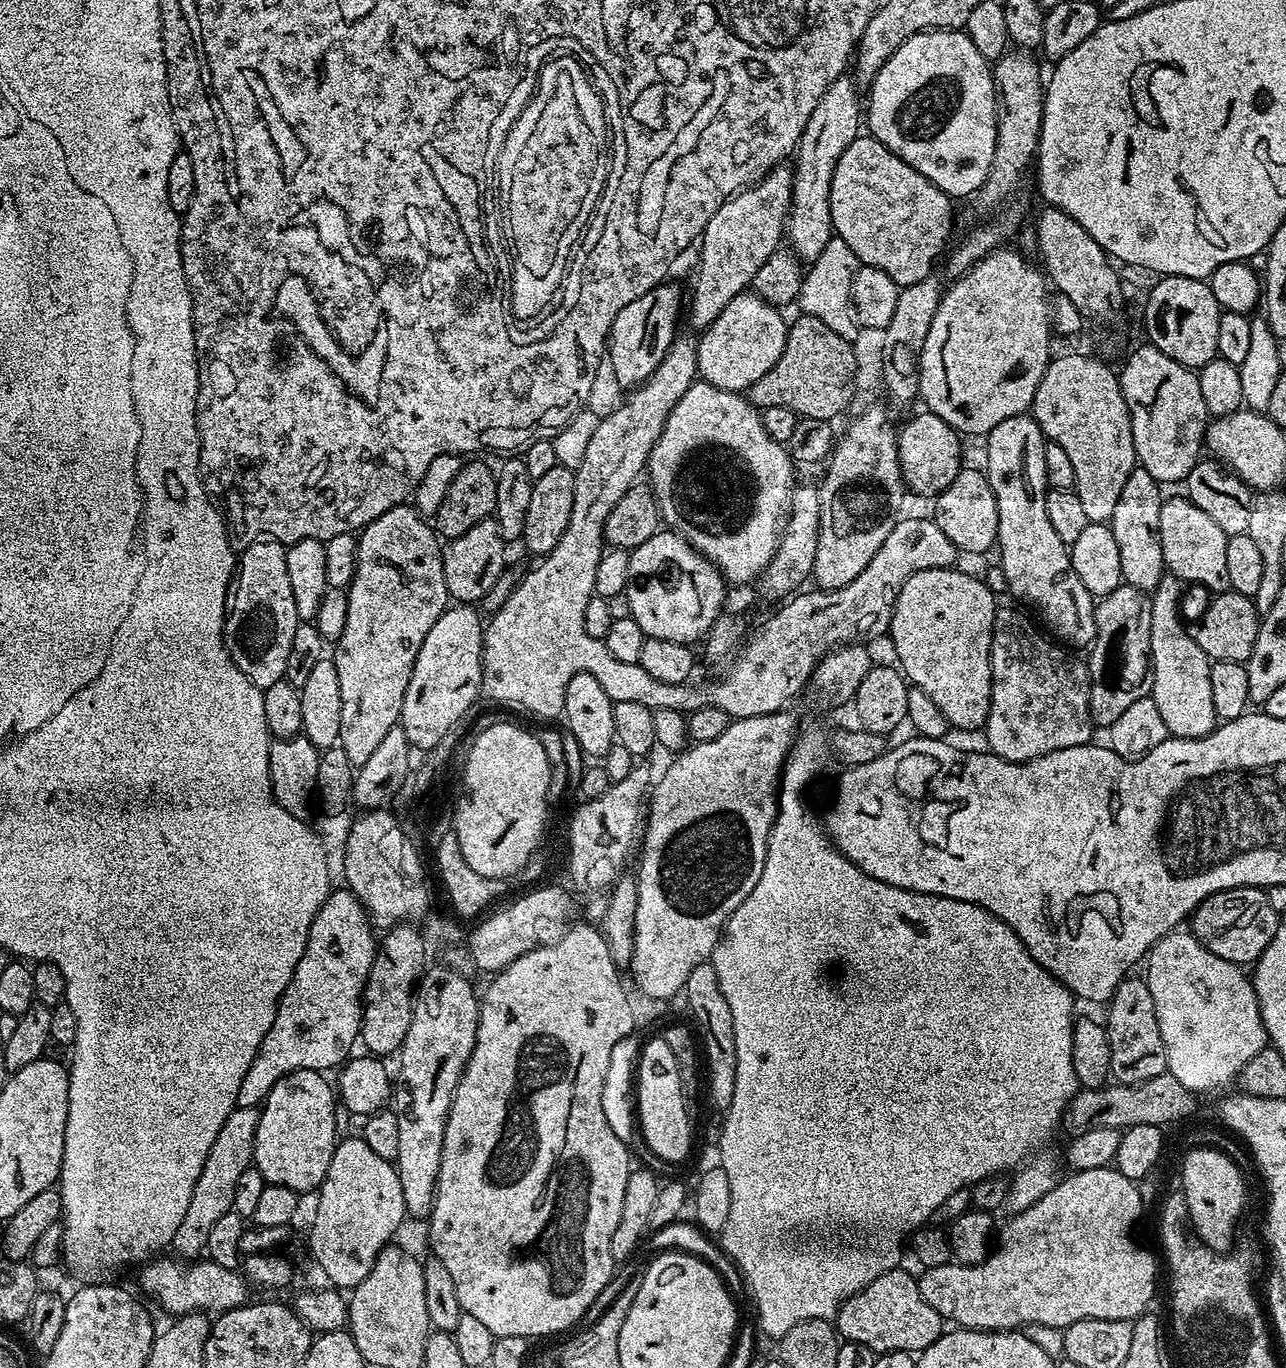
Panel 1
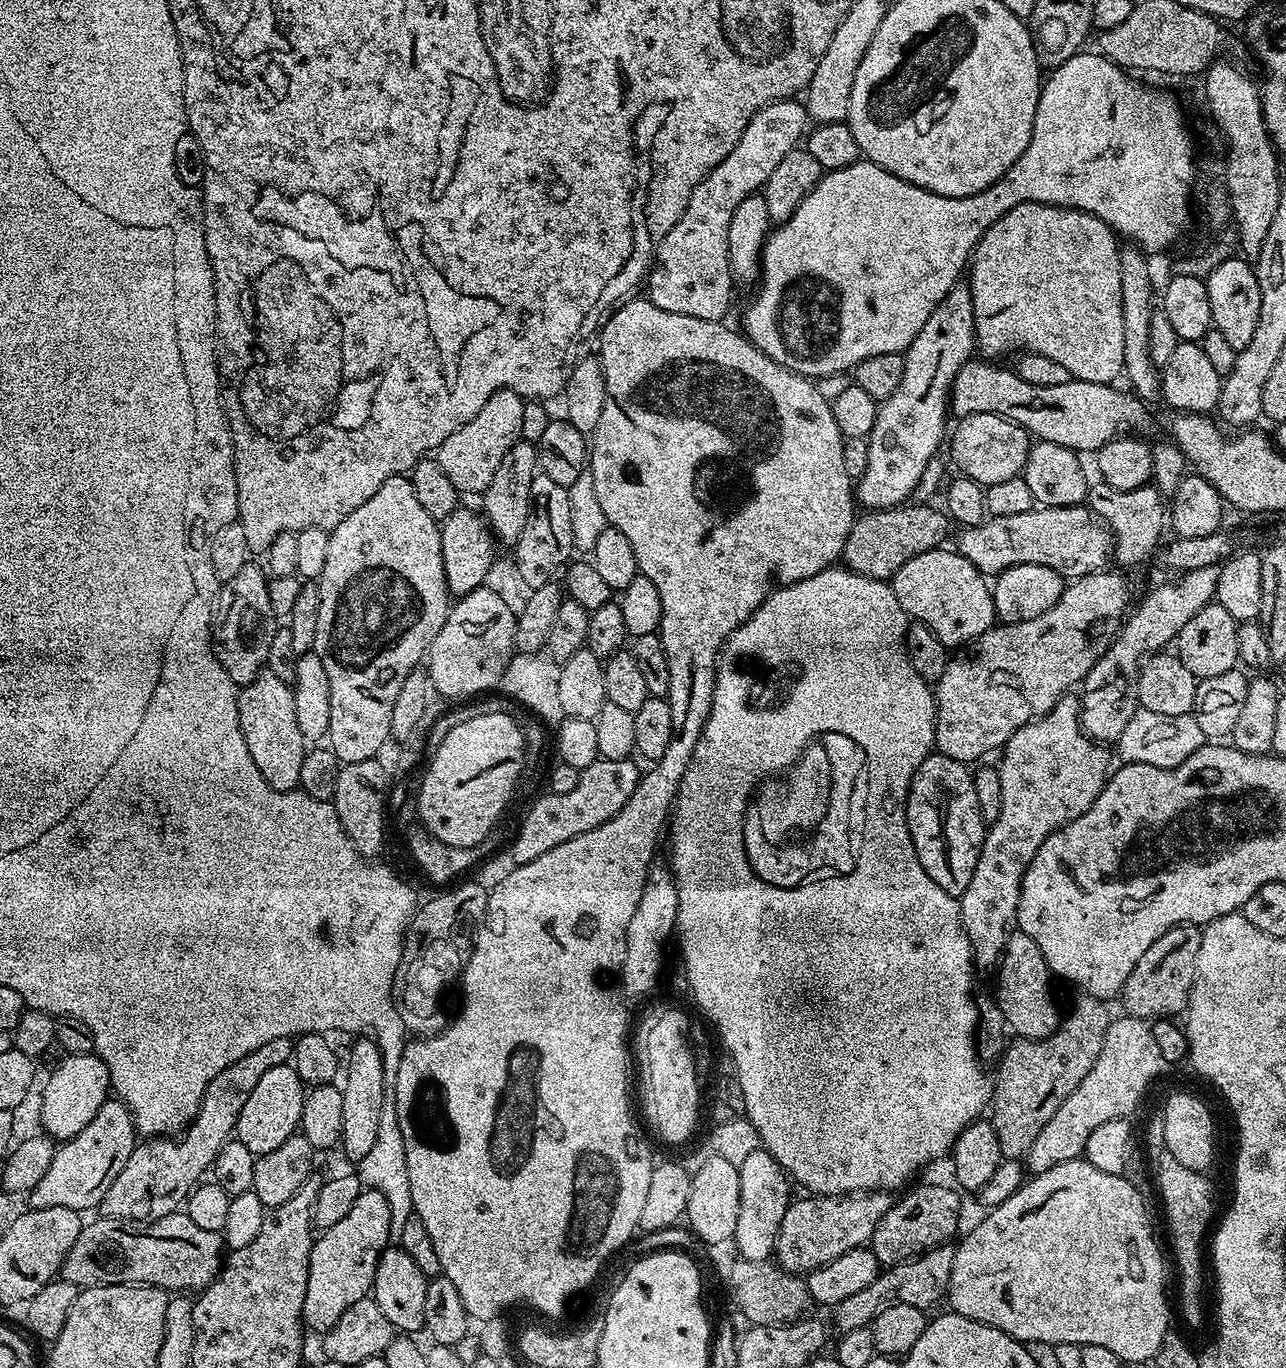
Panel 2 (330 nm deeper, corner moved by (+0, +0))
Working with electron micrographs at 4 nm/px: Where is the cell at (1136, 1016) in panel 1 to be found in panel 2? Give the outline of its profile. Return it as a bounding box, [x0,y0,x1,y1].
[1122,924,1202,1022]

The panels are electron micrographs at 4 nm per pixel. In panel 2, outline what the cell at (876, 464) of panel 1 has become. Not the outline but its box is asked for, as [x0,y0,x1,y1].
[854,282,976,510]

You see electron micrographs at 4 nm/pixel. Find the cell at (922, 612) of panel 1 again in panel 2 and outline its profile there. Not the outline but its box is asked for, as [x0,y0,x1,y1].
[891,546,997,646]

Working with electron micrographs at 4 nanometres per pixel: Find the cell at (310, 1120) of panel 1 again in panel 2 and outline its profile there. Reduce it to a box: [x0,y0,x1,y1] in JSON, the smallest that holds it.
[235,1063,306,1155]

